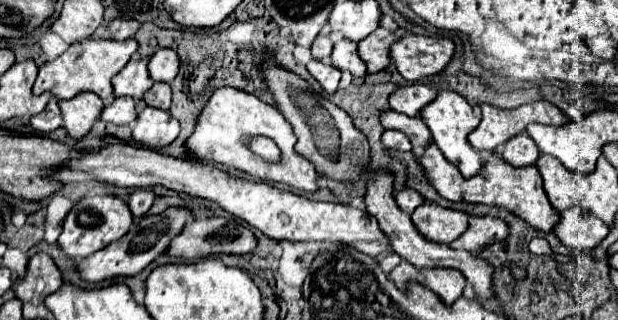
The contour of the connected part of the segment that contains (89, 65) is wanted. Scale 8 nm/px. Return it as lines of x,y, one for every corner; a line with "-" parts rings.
85,39
81,43
71,45
61,57
47,61
37,75
33,93
41,95
43,91
51,91
57,99
71,99
81,91
93,91
101,99
113,97
113,83
111,79
127,65
131,55
139,49
137,39
125,39
125,41
115,41
115,39

